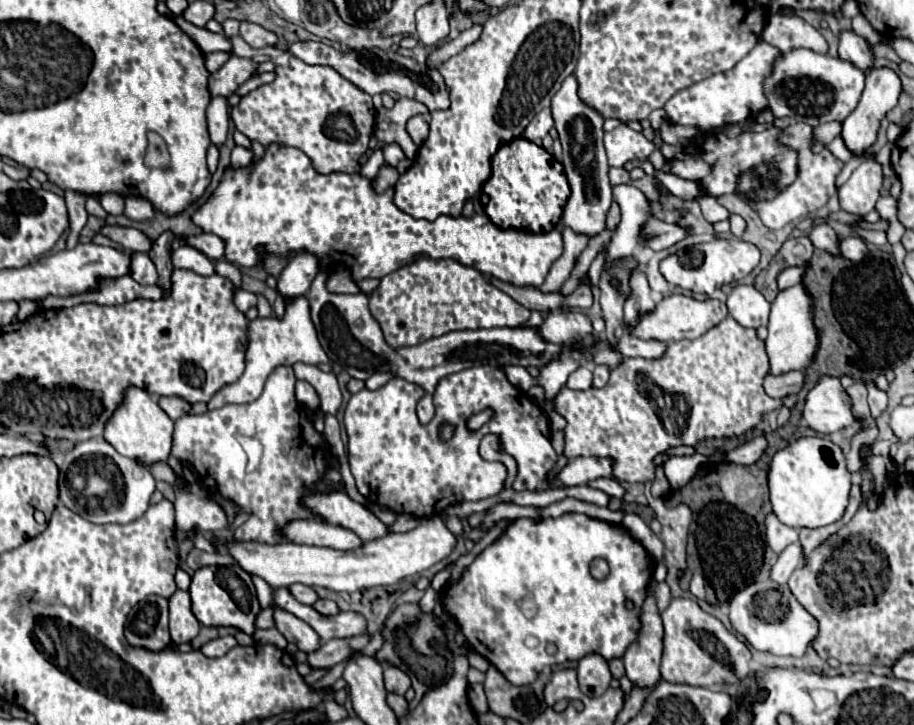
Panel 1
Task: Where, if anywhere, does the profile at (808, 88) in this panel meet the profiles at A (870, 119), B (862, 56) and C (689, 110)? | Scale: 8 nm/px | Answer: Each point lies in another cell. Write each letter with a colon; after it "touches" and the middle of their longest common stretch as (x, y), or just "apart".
A: touches (859, 100)
B: touches (852, 64)
C: touches (767, 76)

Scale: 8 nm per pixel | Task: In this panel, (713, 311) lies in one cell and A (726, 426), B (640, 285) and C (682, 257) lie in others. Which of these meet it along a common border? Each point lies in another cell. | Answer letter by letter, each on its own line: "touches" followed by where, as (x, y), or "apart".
A: touches (701, 334)
B: touches (642, 313)
C: touches (688, 293)

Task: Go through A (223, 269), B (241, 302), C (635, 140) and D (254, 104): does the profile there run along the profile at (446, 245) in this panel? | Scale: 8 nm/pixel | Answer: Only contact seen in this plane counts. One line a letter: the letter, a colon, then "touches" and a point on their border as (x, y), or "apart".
A: touches (231, 262)
B: apart
C: apart
D: touches (310, 160)

